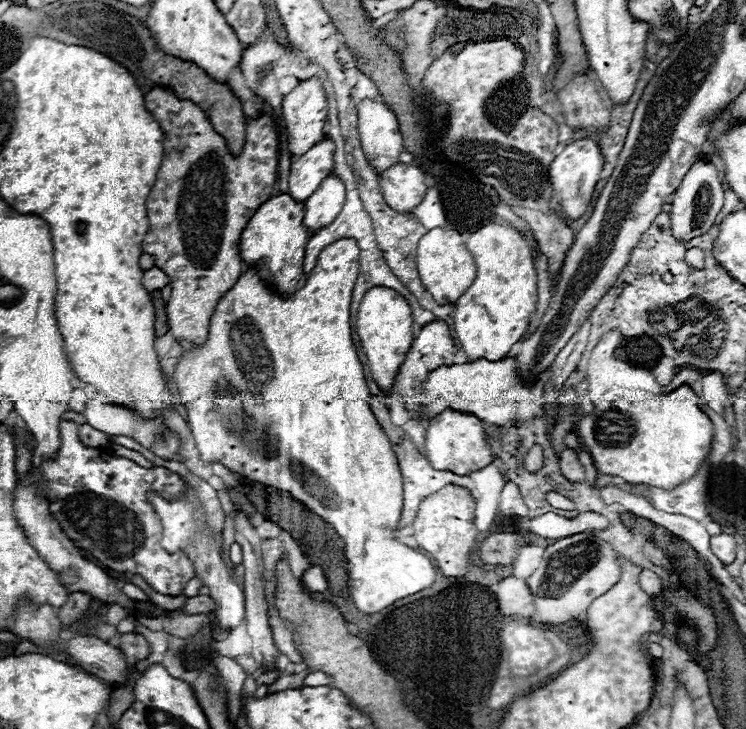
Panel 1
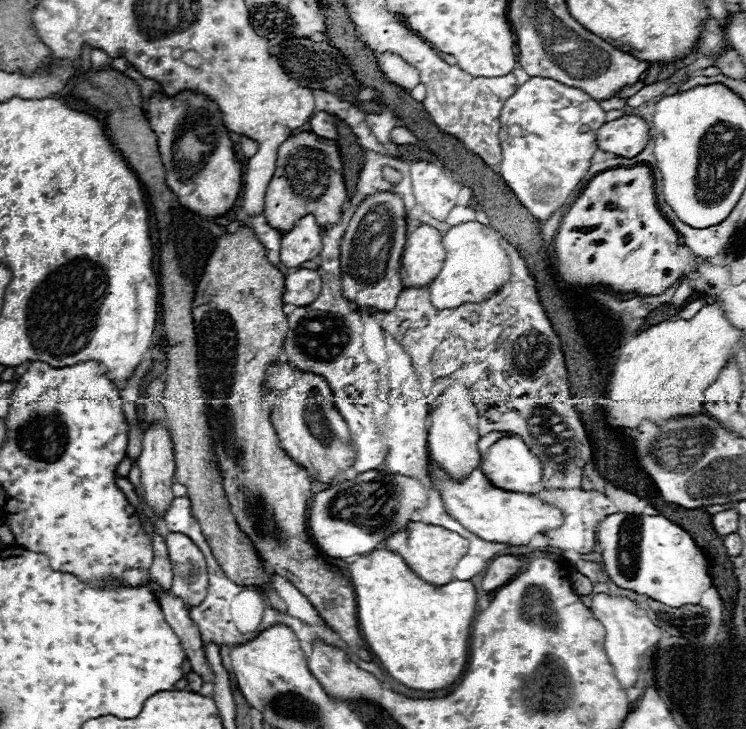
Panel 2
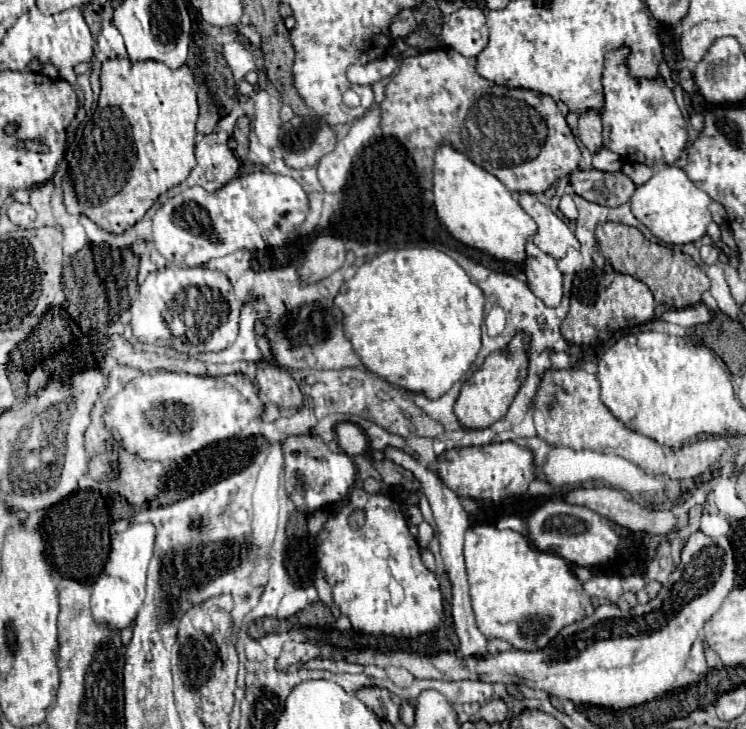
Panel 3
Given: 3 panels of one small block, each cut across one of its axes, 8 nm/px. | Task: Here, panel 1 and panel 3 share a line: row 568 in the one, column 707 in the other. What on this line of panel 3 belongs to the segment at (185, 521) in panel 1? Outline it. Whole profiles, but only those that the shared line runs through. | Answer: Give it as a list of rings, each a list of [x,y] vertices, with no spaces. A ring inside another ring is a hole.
[[[662,166],[654,172],[654,176],[636,188],[632,194],[632,214],[662,242],[666,244],[688,244],[698,242],[704,234],[708,224],[712,222],[708,204],[710,196],[696,188],[686,172],[678,166]]]

